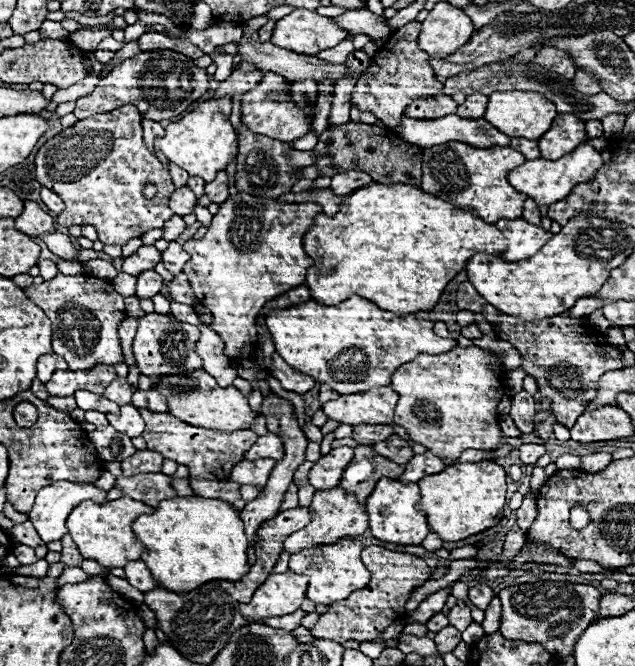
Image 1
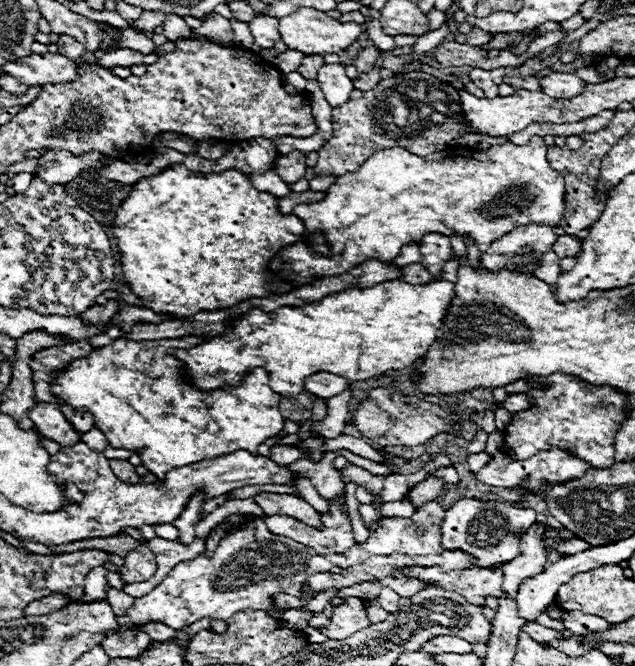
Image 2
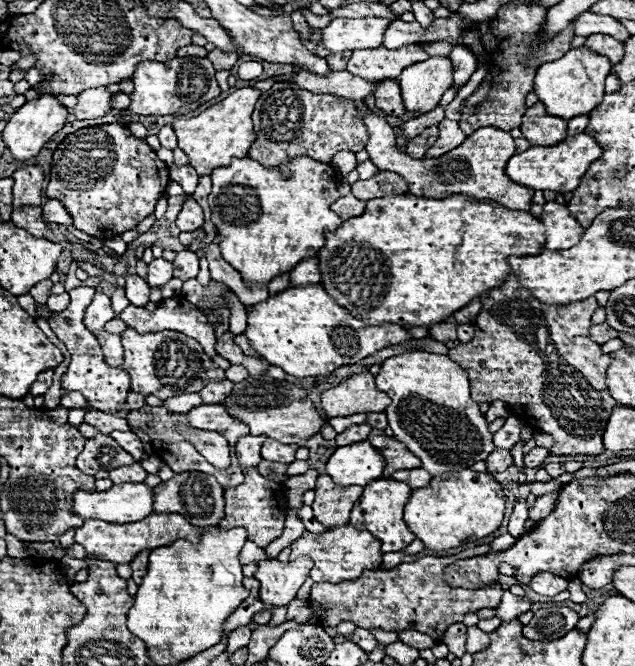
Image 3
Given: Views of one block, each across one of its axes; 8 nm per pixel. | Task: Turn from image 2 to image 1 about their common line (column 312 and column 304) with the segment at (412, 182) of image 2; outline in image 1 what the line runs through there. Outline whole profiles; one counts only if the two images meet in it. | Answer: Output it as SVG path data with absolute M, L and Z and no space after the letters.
M236 192L226 202L220 204L218 214L202 240L188 240L184 250L190 254L184 274L196 292L200 304L212 310L214 322L210 328L224 340L224 354L228 358L248 358L256 348L256 316L264 304L278 294L284 294L306 280L306 270L312 266L312 258L302 250L302 238L312 226L314 216L322 212L320 204L288 204L284 200L264 200L258 196L248 196L246 192Z

